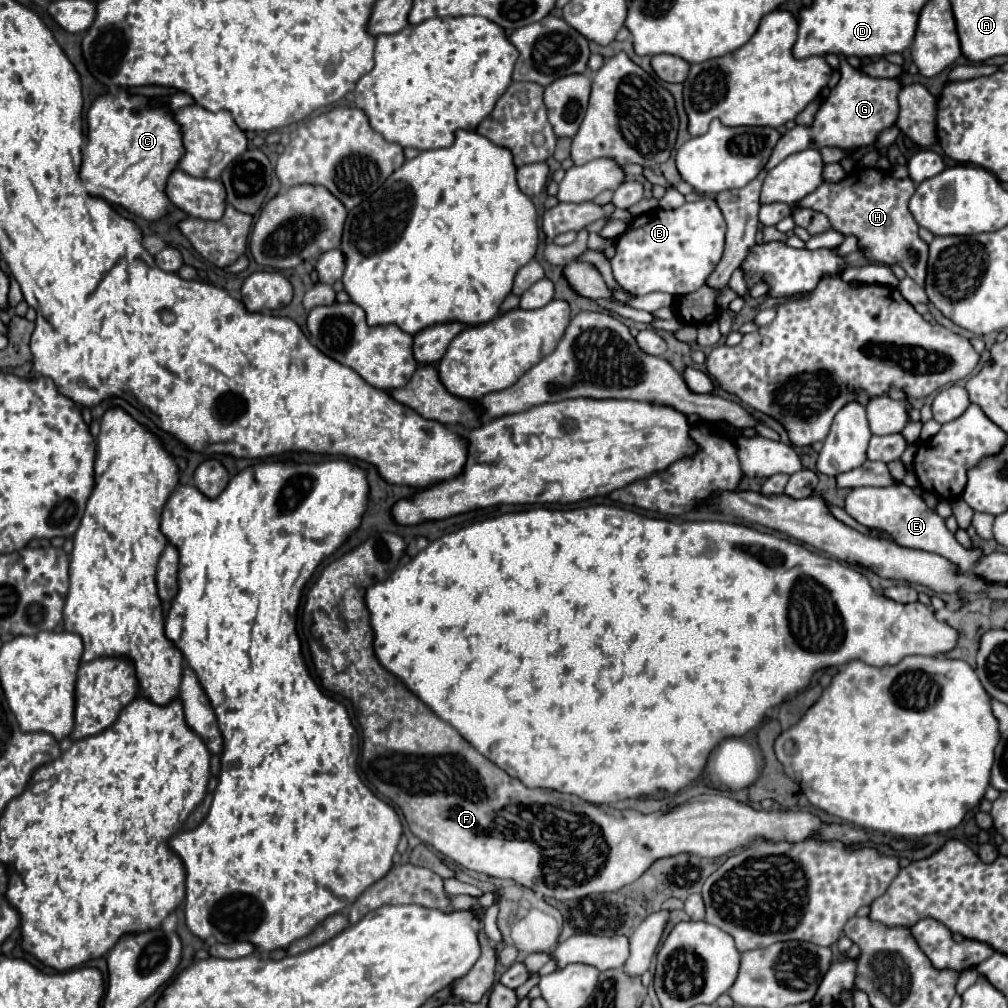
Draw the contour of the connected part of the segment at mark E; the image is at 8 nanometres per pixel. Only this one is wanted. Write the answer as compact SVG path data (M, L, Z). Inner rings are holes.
M894 484L888 488L854 488L848 498L846 498L846 512L856 518L860 524L868 528L880 528L886 530L894 542L906 548L918 548L918 550L928 550L932 554L940 554L948 558L952 564L958 566L960 572L970 572L970 566L980 558L980 550L972 548L966 550L960 546L954 538L954 534L946 528L944 520L932 512L926 502L914 494L912 488L906 484Z

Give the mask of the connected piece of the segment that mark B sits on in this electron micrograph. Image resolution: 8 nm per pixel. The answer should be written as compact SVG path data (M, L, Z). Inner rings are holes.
M704 196L698 202L686 202L676 210L654 208L640 214L616 240L616 256L610 260L614 278L636 296L650 292L668 292L686 296L696 292L710 272L714 272L724 252L726 222L714 198Z

